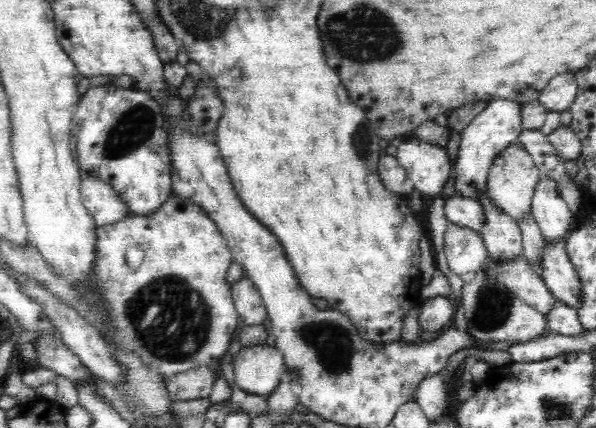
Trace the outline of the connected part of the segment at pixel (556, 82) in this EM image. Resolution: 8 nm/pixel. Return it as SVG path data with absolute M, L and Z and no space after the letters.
M560 74L553 77L546 89L542 91L539 103L549 112L562 113L568 111L570 106L574 104L576 95L578 95L578 83L575 74Z

